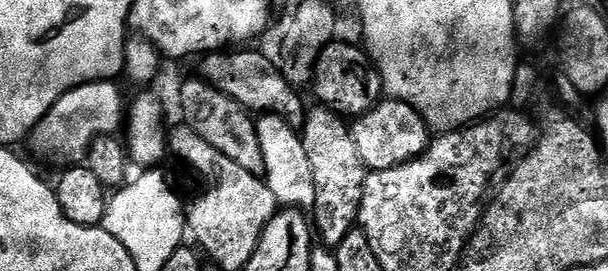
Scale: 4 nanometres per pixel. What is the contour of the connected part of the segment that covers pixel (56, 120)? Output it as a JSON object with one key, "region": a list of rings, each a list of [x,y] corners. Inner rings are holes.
{"region":[[[98,80],[92,84],[80,84],[77,88],[70,88],[62,94],[47,110],[47,114],[33,127],[31,141],[33,140],[33,152],[37,156],[46,156],[49,160],[69,160],[65,162],[77,162],[86,155],[89,147],[99,136],[108,136],[116,133],[117,127],[122,127],[127,116],[127,100],[121,97],[121,92],[116,88],[116,83],[107,80]]]}

